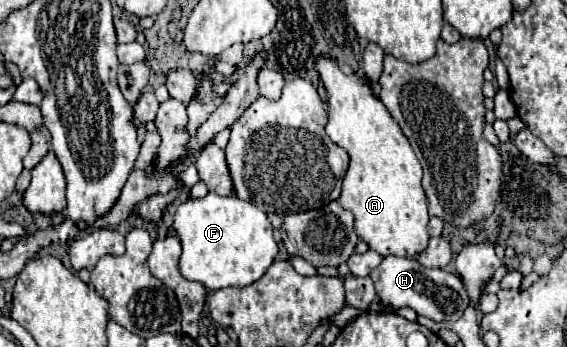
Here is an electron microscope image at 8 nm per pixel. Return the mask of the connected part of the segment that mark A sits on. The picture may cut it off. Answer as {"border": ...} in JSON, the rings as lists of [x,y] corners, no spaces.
{"border":[[[318,55],[314,59],[314,69],[318,71],[322,85],[328,93],[328,123],[326,133],[328,137],[340,145],[350,155],[350,167],[344,175],[342,183],[342,195],[338,203],[352,211],[354,215],[354,231],[362,241],[368,243],[370,249],[386,255],[396,257],[414,257],[416,253],[422,253],[428,245],[428,201],[422,189],[422,167],[416,159],[416,153],[412,151],[406,135],[400,131],[400,125],[392,119],[390,111],[384,107],[380,97],[374,95],[372,85],[362,81],[358,73],[346,75],[338,63],[328,55]]]}

